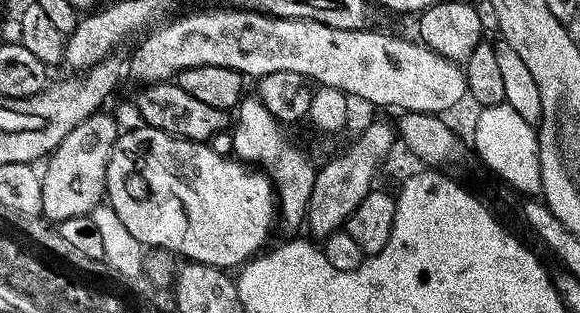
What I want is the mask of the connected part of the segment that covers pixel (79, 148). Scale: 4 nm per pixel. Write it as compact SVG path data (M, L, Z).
M97 111L88 117L47 158L48 170L42 173L43 216L49 222L59 223L71 217L91 213L96 205L105 200L106 167L118 136L116 121L105 111Z

